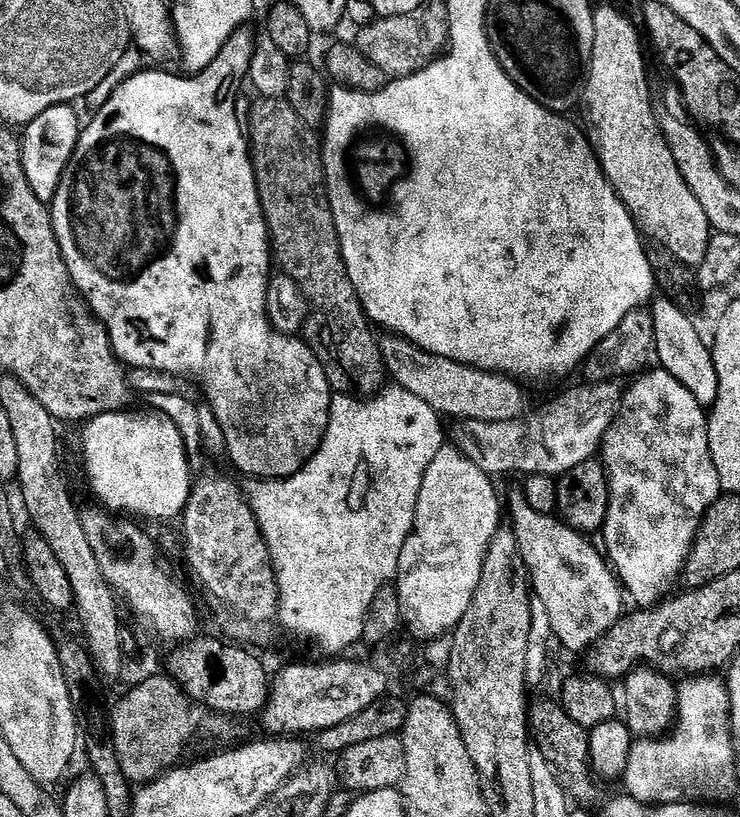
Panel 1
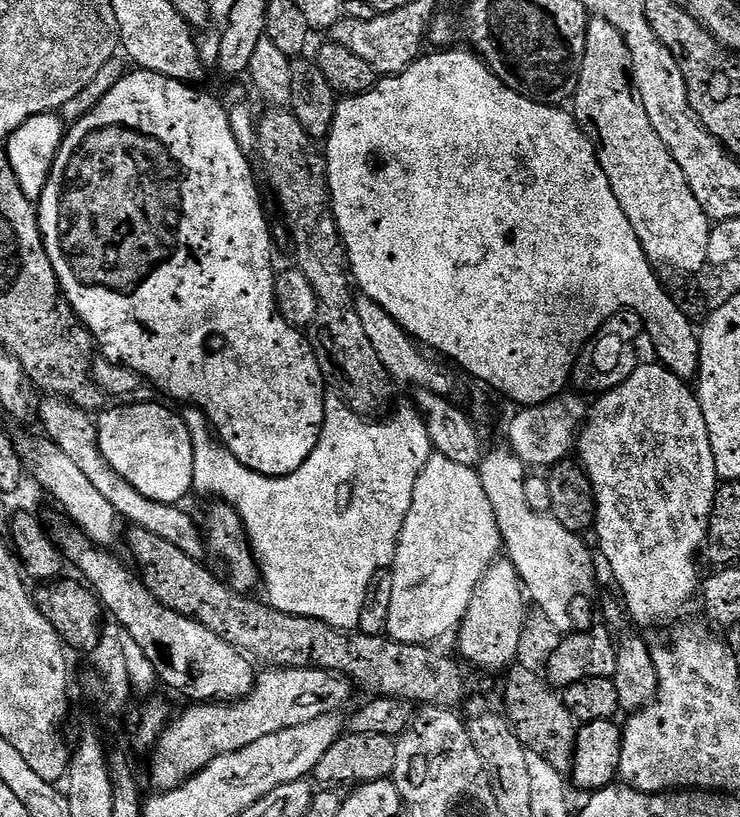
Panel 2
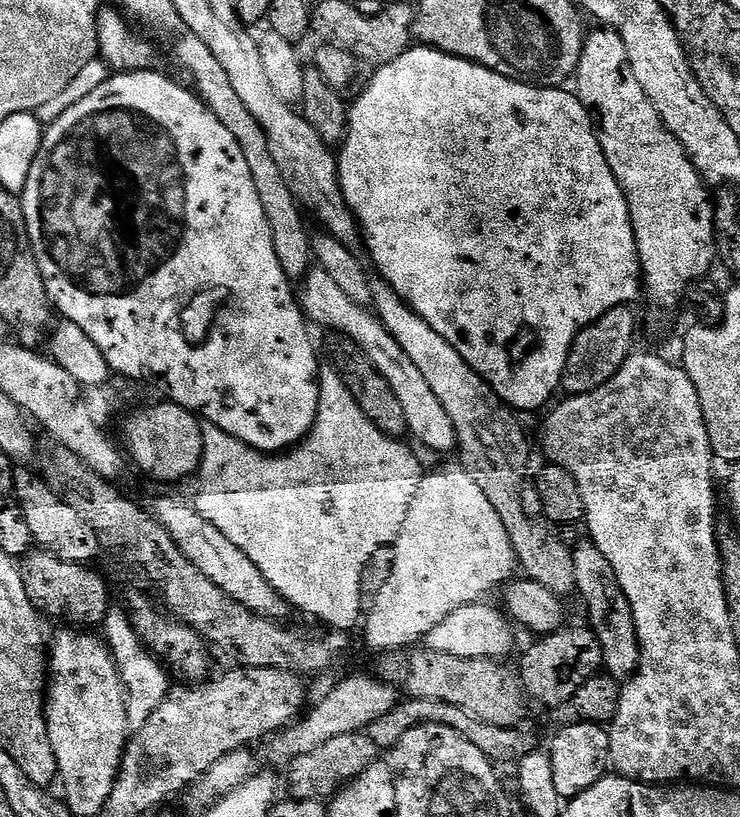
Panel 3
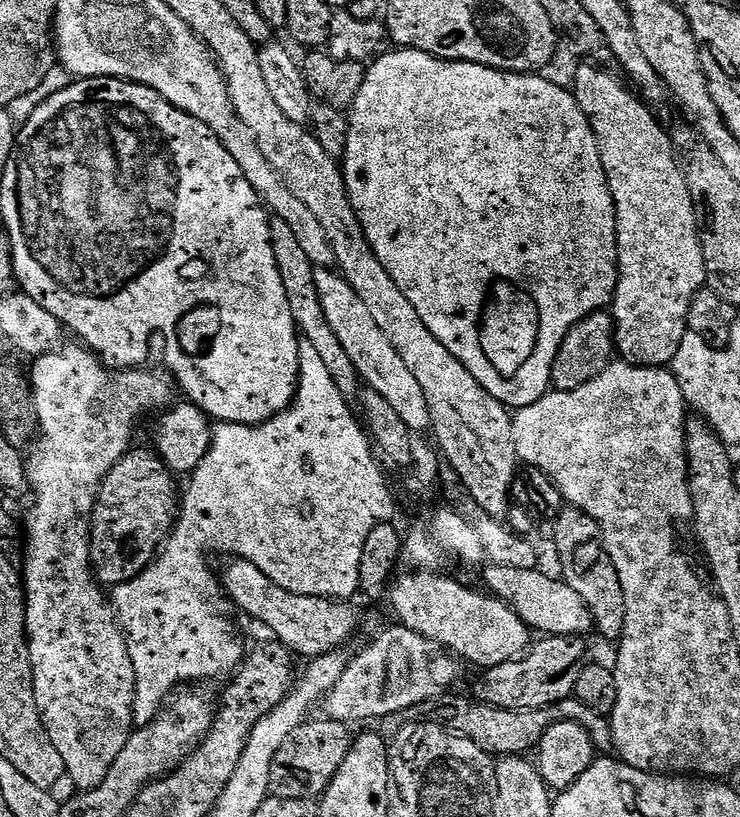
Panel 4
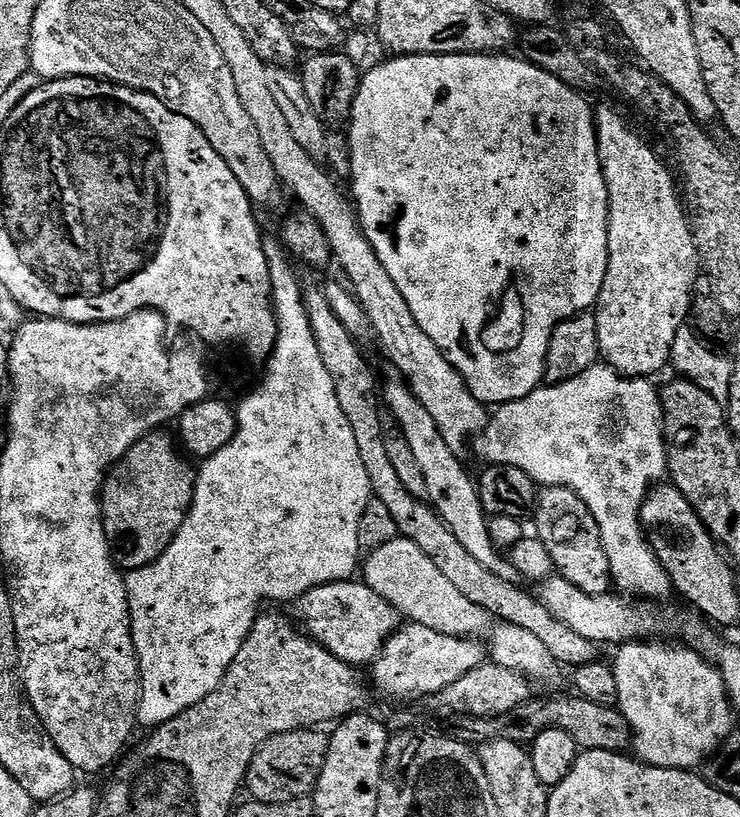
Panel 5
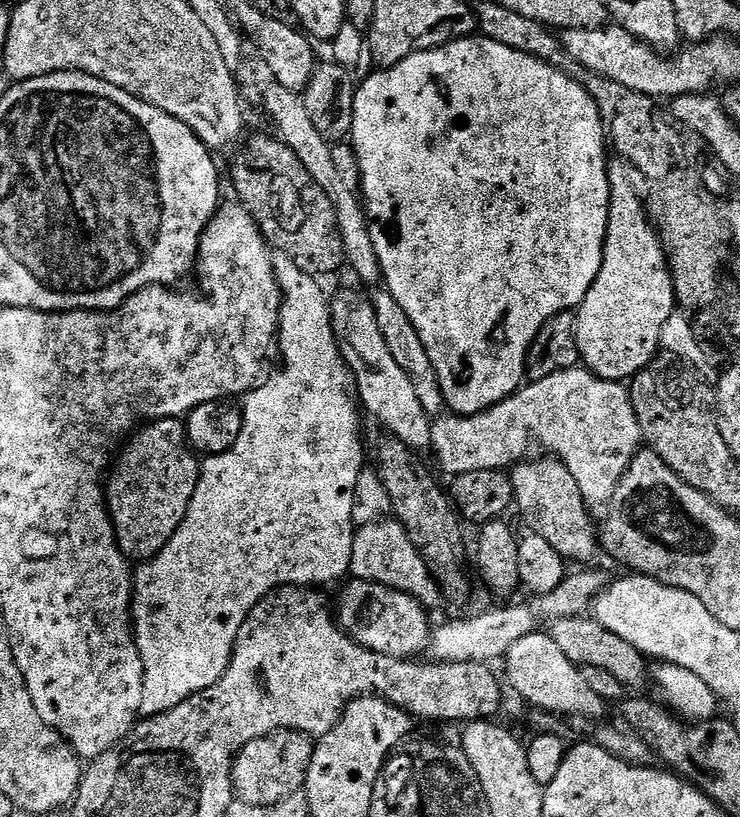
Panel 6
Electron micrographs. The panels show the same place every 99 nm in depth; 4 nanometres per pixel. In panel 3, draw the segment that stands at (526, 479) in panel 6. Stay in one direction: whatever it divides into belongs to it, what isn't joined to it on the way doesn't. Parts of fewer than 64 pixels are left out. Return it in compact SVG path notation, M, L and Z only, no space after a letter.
M585 542L573 547L571 551L576 583L574 592L576 596L580 595L580 600L588 611L587 623L602 646L603 671L615 680L627 681L628 677L635 674L640 664L640 643L630 610L630 602L614 574L614 566L606 562L602 550L598 550L591 542Z

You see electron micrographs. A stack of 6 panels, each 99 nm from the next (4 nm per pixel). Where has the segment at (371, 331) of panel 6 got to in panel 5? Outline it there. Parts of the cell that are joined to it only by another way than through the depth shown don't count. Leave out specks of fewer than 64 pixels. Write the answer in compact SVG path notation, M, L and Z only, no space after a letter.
M389 371L389 376L382 380L382 404L387 415L396 419L396 427L406 434L406 443L410 445L410 451L418 466L422 469L422 478L426 478L426 500L432 505L433 510L446 522L446 526L458 538L458 542L479 561L487 570L502 578L502 582L510 582L519 585L522 577L520 571L512 565L511 559L504 558L499 553L498 546L491 540L488 529L489 517L486 515L480 491L474 476L464 469L464 464L459 460L457 453L442 438L442 430L430 418L426 406L418 402L416 395L408 389L408 383L399 372Z

